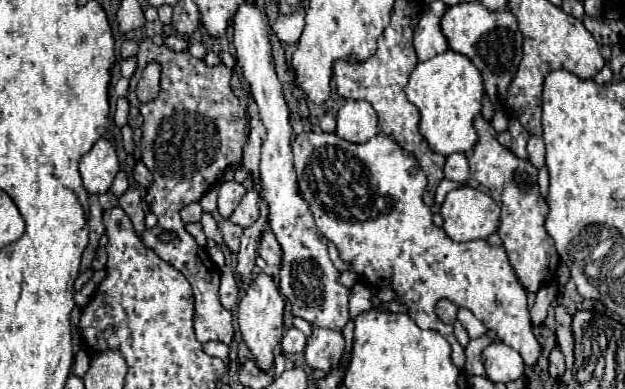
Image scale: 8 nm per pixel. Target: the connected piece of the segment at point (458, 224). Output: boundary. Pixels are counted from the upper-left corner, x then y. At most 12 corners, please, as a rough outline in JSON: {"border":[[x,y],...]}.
{"border":[[471,186],[447,194],[451,240],[487,240],[499,204]]}

